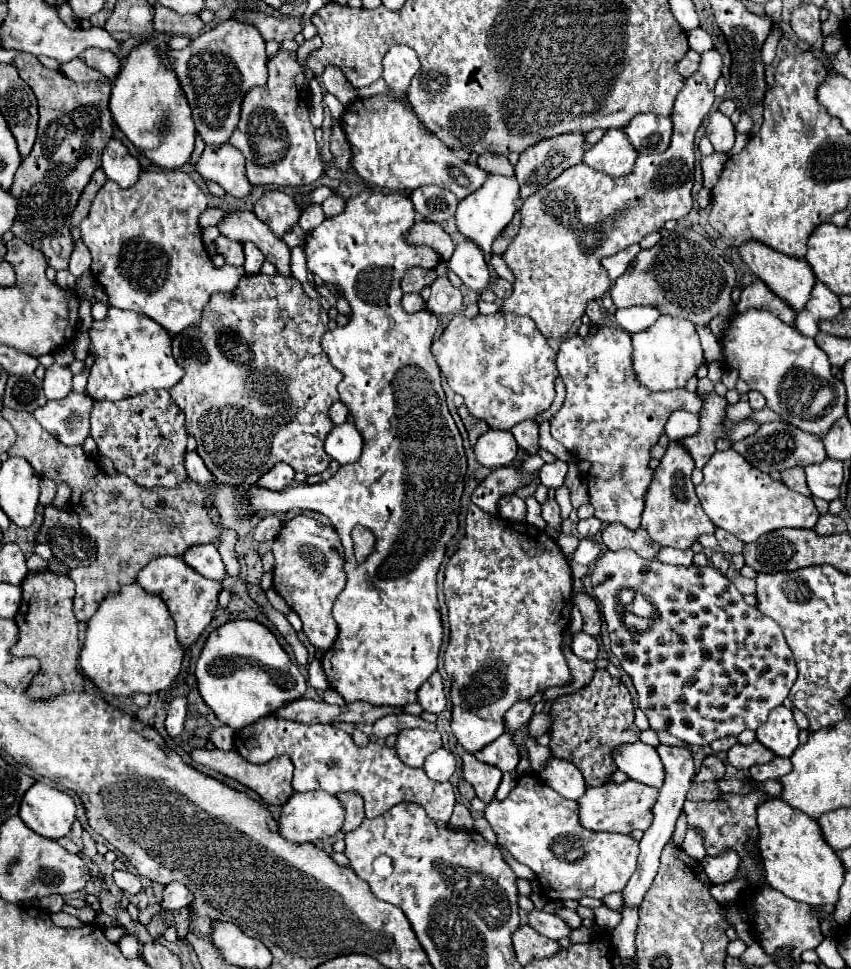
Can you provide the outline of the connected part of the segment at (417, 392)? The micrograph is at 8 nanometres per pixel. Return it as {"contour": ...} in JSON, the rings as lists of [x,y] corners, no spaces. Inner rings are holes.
{"contour":[[[361,192],[359,196],[355,198],[349,198],[347,200],[347,208],[343,214],[335,216],[335,218],[325,218],[315,230],[311,230],[305,238],[305,254],[307,254],[307,266],[309,266],[309,272],[319,276],[323,282],[331,284],[333,288],[337,288],[341,292],[341,296],[349,302],[351,306],[351,316],[349,316],[349,324],[343,326],[343,328],[335,328],[335,330],[329,330],[325,336],[323,336],[323,350],[325,354],[329,356],[331,364],[343,374],[343,380],[339,382],[337,390],[339,390],[339,400],[349,408],[353,420],[355,420],[355,428],[361,432],[363,436],[363,454],[361,458],[355,462],[355,464],[347,464],[347,466],[341,466],[329,480],[323,480],[319,484],[299,484],[299,486],[289,486],[287,490],[283,492],[273,492],[273,490],[267,490],[267,488],[249,488],[243,496],[243,502],[247,504],[249,512],[255,514],[259,510],[269,510],[269,512],[275,512],[275,514],[285,514],[287,510],[315,510],[315,512],[321,512],[323,516],[327,516],[331,520],[331,524],[335,526],[337,534],[341,536],[343,540],[343,546],[345,546],[345,572],[347,572],[347,586],[345,590],[339,594],[335,606],[333,606],[333,618],[339,626],[339,636],[335,640],[335,644],[331,646],[331,650],[327,650],[321,658],[321,664],[323,664],[323,670],[327,674],[327,680],[329,680],[329,686],[339,692],[343,696],[345,702],[357,702],[357,700],[365,700],[365,702],[371,702],[375,706],[381,706],[381,704],[387,704],[387,706],[407,706],[411,702],[417,700],[417,690],[419,686],[437,670],[437,656],[439,656],[439,650],[441,650],[441,634],[443,634],[443,626],[441,626],[441,616],[439,616],[439,604],[437,604],[437,584],[435,584],[435,578],[437,578],[437,572],[439,572],[439,566],[445,558],[445,548],[447,548],[447,542],[457,534],[457,528],[459,528],[459,512],[461,512],[461,496],[463,496],[463,488],[465,488],[465,470],[467,470],[467,458],[465,458],[465,450],[463,450],[463,440],[461,440],[461,434],[447,410],[447,402],[445,402],[445,392],[441,388],[441,376],[439,376],[439,366],[437,362],[433,360],[433,354],[431,354],[431,342],[433,342],[433,334],[439,326],[439,318],[429,312],[429,310],[423,310],[423,312],[417,312],[417,314],[407,314],[403,308],[401,308],[401,280],[407,272],[407,268],[411,266],[421,266],[425,269],[434,269],[439,264],[439,254],[429,248],[429,246],[409,246],[405,240],[403,240],[403,232],[407,232],[415,222],[415,210],[413,210],[413,204],[411,200],[405,196],[405,194],[383,194],[383,192]],[[357,524],[363,524],[367,526],[377,542],[375,542],[375,548],[373,552],[365,558],[363,564],[357,564],[355,560],[355,552],[353,552],[353,540],[351,540],[351,530],[357,526]]]}

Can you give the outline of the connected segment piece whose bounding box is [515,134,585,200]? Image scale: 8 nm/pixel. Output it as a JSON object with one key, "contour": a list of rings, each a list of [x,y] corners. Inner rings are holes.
{"contour":[[[563,134],[563,136],[549,138],[549,140],[541,140],[539,144],[521,152],[519,162],[515,166],[515,178],[517,178],[519,188],[521,188],[519,198],[527,200],[533,192],[543,188],[553,178],[557,178],[563,170],[579,164],[583,160],[583,152],[585,152],[585,136],[583,134]]]}

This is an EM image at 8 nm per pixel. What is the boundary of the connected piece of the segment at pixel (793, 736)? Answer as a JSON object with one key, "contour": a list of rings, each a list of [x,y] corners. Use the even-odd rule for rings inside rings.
{"contour":[[[777,706],[775,710],[771,710],[767,722],[759,726],[757,742],[761,742],[773,754],[789,758],[793,750],[799,746],[797,734],[799,734],[799,728],[793,720],[791,710],[785,706]]]}

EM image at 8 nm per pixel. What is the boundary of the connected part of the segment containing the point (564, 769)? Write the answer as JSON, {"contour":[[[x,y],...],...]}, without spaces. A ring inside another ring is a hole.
{"contour":[[[551,756],[551,760],[547,760],[547,764],[545,764],[543,772],[539,772],[539,776],[555,792],[559,792],[561,796],[571,798],[571,800],[579,800],[587,790],[581,770],[575,764],[559,760],[555,756]]]}

